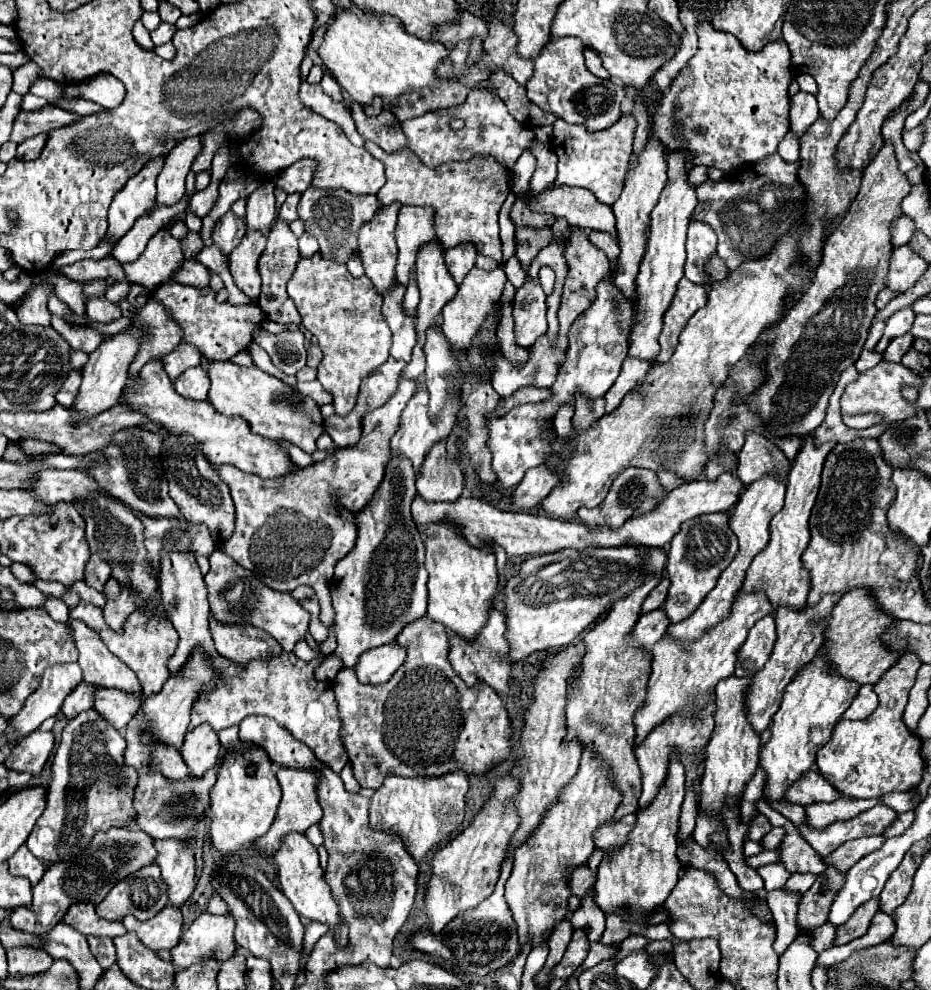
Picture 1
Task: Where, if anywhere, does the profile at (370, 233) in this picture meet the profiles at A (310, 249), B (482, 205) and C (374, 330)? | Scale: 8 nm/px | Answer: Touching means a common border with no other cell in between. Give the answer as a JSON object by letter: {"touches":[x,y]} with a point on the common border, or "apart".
{"A":"apart","B":{"touches":[391,203]},"C":{"touches":[373,286]}}

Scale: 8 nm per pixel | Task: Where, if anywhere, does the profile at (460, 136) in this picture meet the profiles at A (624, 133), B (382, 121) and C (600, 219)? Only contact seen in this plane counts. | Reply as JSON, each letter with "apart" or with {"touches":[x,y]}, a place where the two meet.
{"A":{"touches":[557,160]},"B":{"touches":[404,134]},"C":{"touches":[541,189]}}

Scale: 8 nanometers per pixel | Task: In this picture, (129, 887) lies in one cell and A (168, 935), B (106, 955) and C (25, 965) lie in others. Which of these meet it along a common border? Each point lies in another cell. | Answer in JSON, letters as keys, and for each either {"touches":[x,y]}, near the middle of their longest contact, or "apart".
{"A":{"touches":[146,919]},"B":"apart","C":"apart"}

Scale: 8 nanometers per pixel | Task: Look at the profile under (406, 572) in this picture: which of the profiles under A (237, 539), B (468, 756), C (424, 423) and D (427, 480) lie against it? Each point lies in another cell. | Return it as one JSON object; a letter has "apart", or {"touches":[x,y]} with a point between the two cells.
{"A":{"touches":[334,573]},"B":{"touches":[407,625]},"C":{"touches":[409,461]},"D":{"touches":[415,486]}}

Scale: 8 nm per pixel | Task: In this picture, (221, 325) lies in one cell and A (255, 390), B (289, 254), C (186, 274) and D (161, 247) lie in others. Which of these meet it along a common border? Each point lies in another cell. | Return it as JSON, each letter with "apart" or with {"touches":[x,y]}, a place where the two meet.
{"A":{"touches":[217,359]},"B":{"touches":[261,309]},"C":{"touches":[187,285]},"D":{"touches":[159,284]}}

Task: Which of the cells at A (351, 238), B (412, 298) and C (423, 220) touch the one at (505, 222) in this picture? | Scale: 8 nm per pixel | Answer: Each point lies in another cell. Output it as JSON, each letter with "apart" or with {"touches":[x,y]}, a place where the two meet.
{"A":"apart","B":"apart","C":"apart"}

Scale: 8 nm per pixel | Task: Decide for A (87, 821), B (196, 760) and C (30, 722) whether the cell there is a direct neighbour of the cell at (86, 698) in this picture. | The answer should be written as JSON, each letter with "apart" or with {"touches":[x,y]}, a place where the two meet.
{"A":{"touches":[80,711]},"B":"apart","C":{"touches":[68,693]}}

